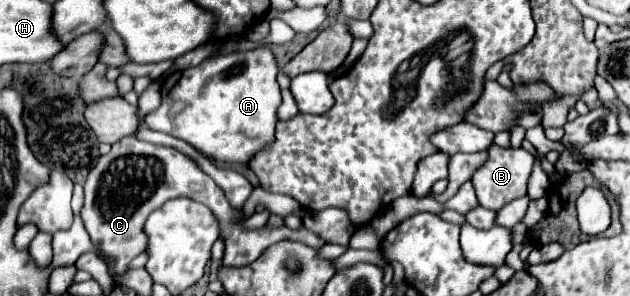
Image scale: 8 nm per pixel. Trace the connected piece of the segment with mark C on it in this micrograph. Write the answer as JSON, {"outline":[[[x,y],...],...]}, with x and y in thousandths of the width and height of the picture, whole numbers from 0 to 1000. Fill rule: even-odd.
{"outline":[[[205,456],[179,483],[176,510],[170,524],[160,524],[154,557],[141,578],[135,625],[135,686],[129,706],[129,733],[148,828],[160,848],[163,868],[176,875],[176,889],[170,895],[176,936],[198,929],[205,889],[217,861],[233,848],[230,828],[237,821],[237,807],[227,780],[227,760],[237,720],[252,706],[262,679],[281,666],[316,679],[338,713],[348,753],[348,801],[357,814],[354,895],[383,902],[402,889],[421,834],[446,807],[471,807],[497,834],[516,828],[516,814],[506,794],[500,794],[484,767],[459,774],[452,760],[449,767],[421,760],[417,774],[392,774],[386,713],[367,699],[354,639],[329,584],[322,584],[300,524],[281,510],[278,497],[249,497]]]}

